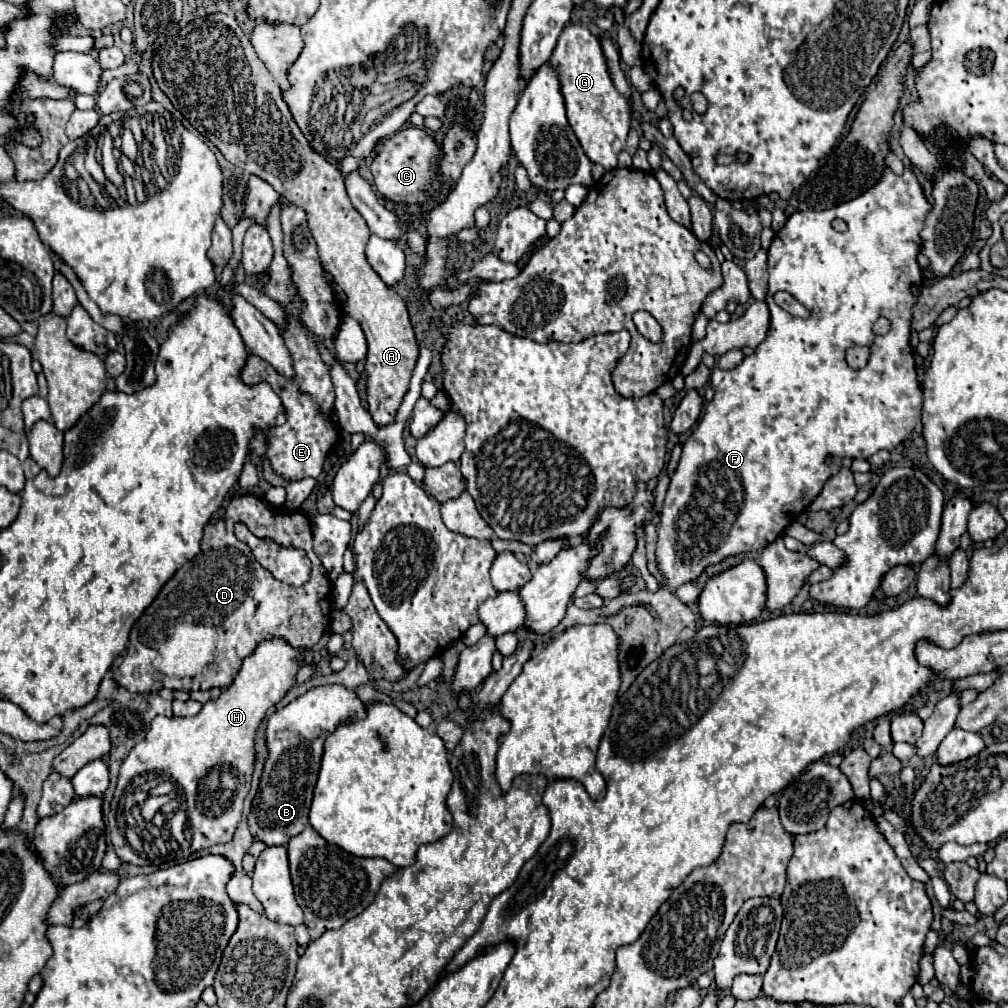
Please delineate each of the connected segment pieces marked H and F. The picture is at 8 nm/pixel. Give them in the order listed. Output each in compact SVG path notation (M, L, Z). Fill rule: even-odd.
M273 637L243 661L235 681L221 691L217 699L203 703L195 717L165 717L157 715L145 739L137 743L121 764L117 795L126 790L135 775L161 769L179 783L187 797L187 817L193 833L191 851L227 843L241 821L243 801L251 789L255 767L255 737L269 707L277 705L303 665L303 651L291 647L285 639Z
M885 169L881 181L875 187L871 187L867 193L859 195L857 199L853 199L849 203L827 209L827 211L797 211L787 219L785 227L773 237L773 243L769 247L769 291L765 297L765 303L767 303L769 315L771 315L767 337L763 339L763 343L759 343L759 347L753 351L753 355L743 359L743 363L739 367L735 367L735 369L715 367L713 369L715 373L711 373L711 387L713 387L713 379L715 379L715 387L713 387L715 397L711 403L705 405L705 413L703 413L699 425L695 427L693 435L683 443L677 473L671 477L671 483L667 489L665 507L661 511L659 527L657 527L657 533L659 533L657 563L659 563L661 575L667 579L667 587L671 591L683 583L697 579L705 567L715 565L729 555L759 551L769 541L777 539L779 533L785 531L785 527L791 525L799 517L799 513L811 505L811 501L823 489L825 481L839 471L843 457L869 459L879 449L887 449L887 451L895 449L899 443L903 443L911 435L917 421L921 419L921 407L923 407L923 393L921 393L921 387L919 387L917 377L915 377L915 359L913 359L913 349L909 343L911 309L917 301L917 295L921 293L921 283L923 283L923 273L921 273L921 267L917 265L917 253L921 251L919 231L923 229L923 219L929 211L931 211L931 205L927 203L923 189L919 187L919 181L917 181L913 171L905 169L905 173L899 177L891 169ZM835 217L841 217L847 223L845 233L837 233L831 227L831 221ZM779 289L789 291L799 303L803 303L811 311L811 317L809 319L797 319L797 317L789 315L787 311L779 309L779 305L773 301L773 293ZM879 317L887 317L891 321L891 329L887 335L875 335L873 333L873 323ZM853 345L869 347L869 361L863 369L851 369L845 361L845 353Z

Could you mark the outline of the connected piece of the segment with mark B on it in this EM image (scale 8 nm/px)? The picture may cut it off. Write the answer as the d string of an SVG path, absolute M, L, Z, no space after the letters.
M333 683L309 689L307 693L303 693L289 705L277 709L269 717L269 757L259 783L259 793L255 795L249 813L249 829L255 839L261 839L269 847L285 845L291 837L299 835L307 827L313 789L319 775L319 763L323 757L323 743L339 725L343 725L345 721L353 721L355 711L363 711L363 715L367 715L365 705L357 697L355 689L347 689L345 685Z

